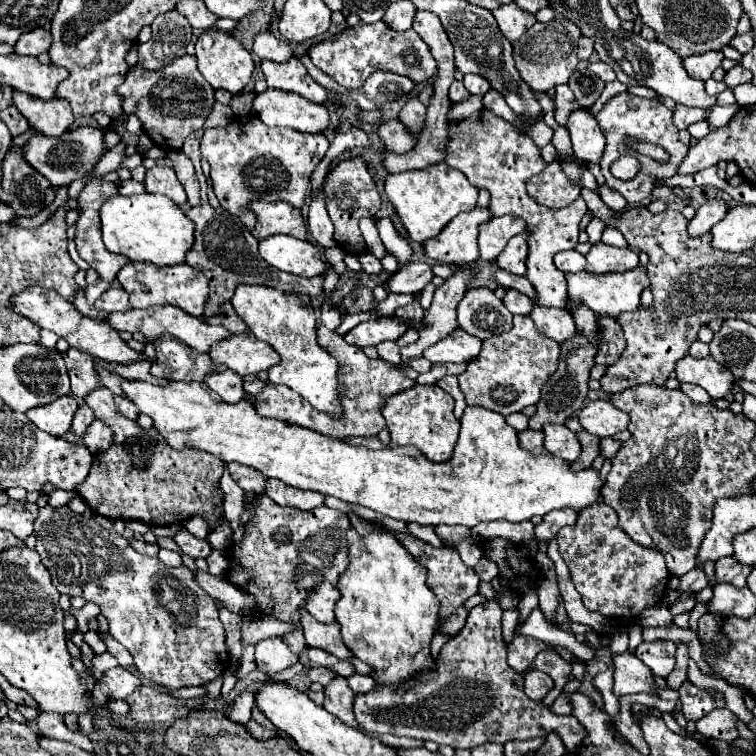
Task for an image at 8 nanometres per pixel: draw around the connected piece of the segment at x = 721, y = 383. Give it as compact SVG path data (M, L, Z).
M684 356L684 360L676 362L676 376L680 382L702 386L712 398L724 398L732 382L736 382L734 374L718 364L712 356L706 356L702 360Z

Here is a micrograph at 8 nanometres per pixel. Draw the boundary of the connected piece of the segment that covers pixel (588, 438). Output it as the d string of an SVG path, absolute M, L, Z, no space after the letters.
M584 430L578 432L576 436L578 436L580 444L582 444L582 454L580 454L580 458L572 464L572 468L574 468L574 470L586 470L586 468L592 466L594 458L600 454L600 438L598 438L598 436L592 436L590 432L584 432Z

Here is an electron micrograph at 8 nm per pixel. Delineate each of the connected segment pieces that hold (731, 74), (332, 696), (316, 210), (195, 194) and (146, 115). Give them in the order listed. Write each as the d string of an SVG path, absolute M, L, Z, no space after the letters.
M734 66L732 70L728 70L726 72L726 78L724 78L724 84L728 86L728 88L736 88L736 86L740 86L740 84L746 84L746 82L750 82L752 80L752 72L748 72L744 66Z
M338 676L336 680L330 682L330 686L324 688L326 692L326 700L322 706L328 708L330 714L338 716L344 724L356 726L360 728L360 724L356 724L356 716L352 716L352 700L354 700L354 692L350 692L348 680Z
M324 188L316 190L310 202L310 212L308 212L308 230L312 234L312 238L322 246L322 248L330 248L336 246L336 240L332 238L334 234L334 226L332 220L326 212L326 204L324 204Z
M166 152L166 156L174 162L174 170L188 194L188 202L196 206L200 202L200 192L198 192L198 178L196 178L192 162L182 152Z
M190 54L154 72L132 66L118 92L124 96L124 112L136 114L142 120L144 132L164 150L180 150L184 140L204 124L214 106L214 90L200 76L196 58Z

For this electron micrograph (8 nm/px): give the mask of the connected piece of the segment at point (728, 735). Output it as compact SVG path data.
M726 708L724 710L714 710L708 716L700 718L696 722L696 728L704 738L722 740L722 742L728 742L728 744L732 744L738 738L736 716Z

